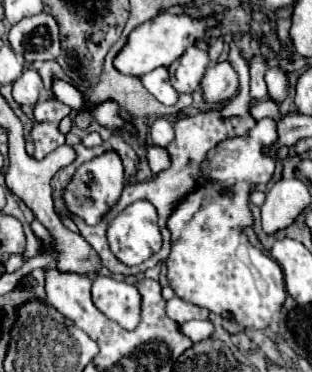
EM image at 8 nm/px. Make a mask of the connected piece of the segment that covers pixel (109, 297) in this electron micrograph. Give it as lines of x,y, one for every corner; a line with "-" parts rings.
97,276
93,280
93,302
111,320
121,320
125,330
135,330
141,318
141,298
135,284

